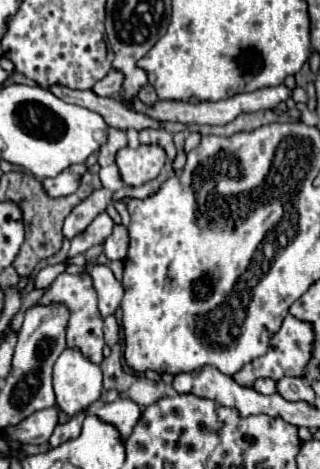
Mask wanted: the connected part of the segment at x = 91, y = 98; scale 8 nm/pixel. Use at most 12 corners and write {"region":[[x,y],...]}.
{"region":[[60,85],[50,91],[66,103],[100,113],[108,127],[160,129],[116,97],[98,97]]}

